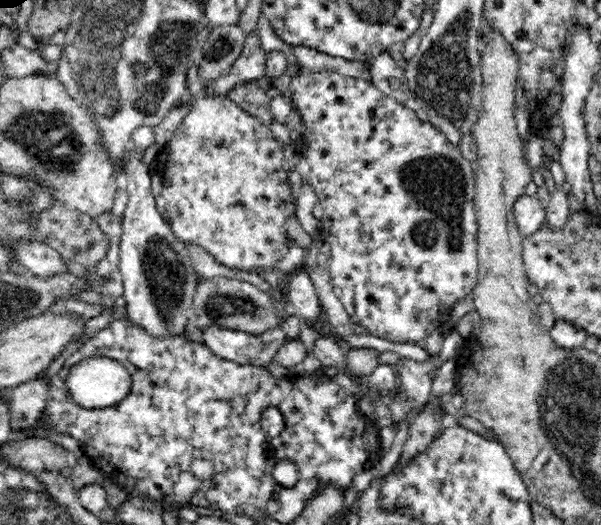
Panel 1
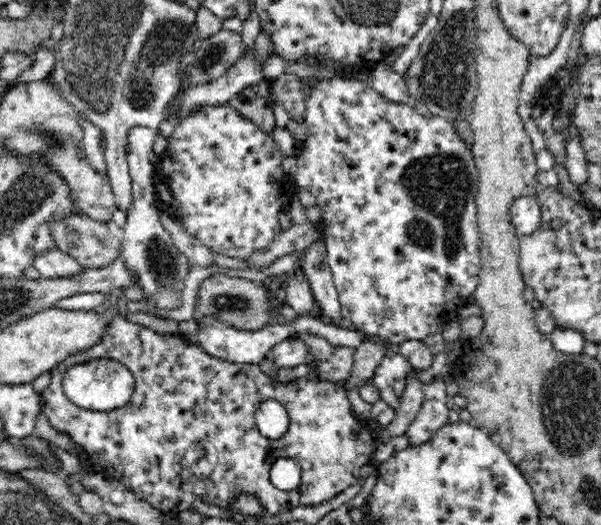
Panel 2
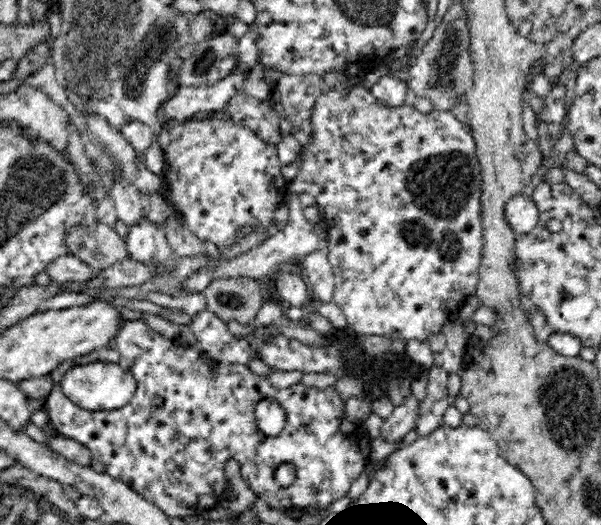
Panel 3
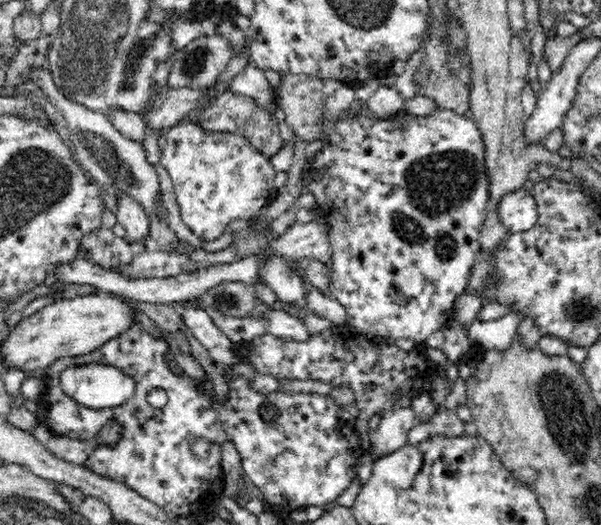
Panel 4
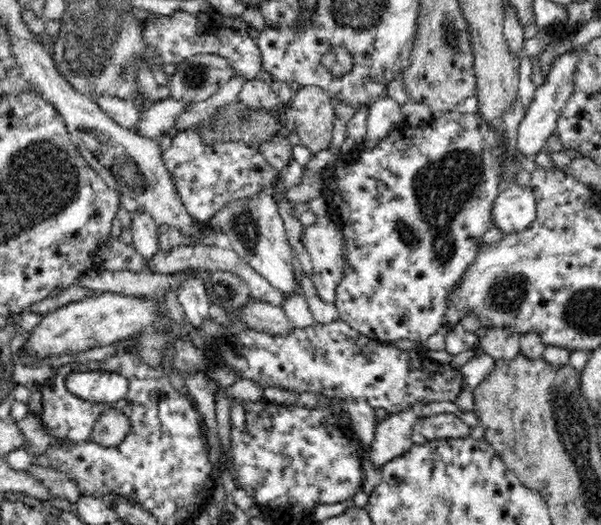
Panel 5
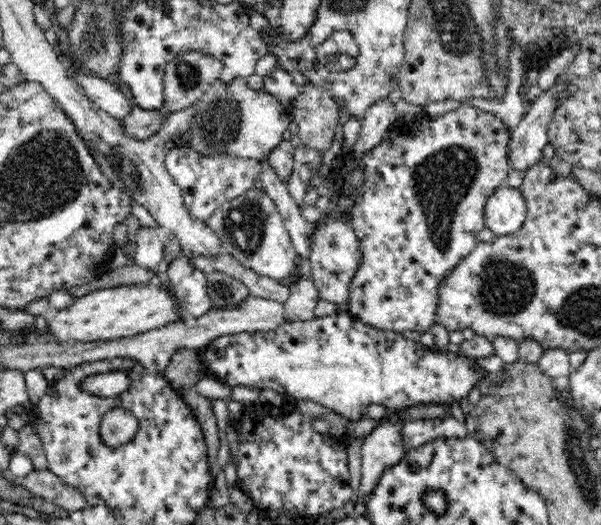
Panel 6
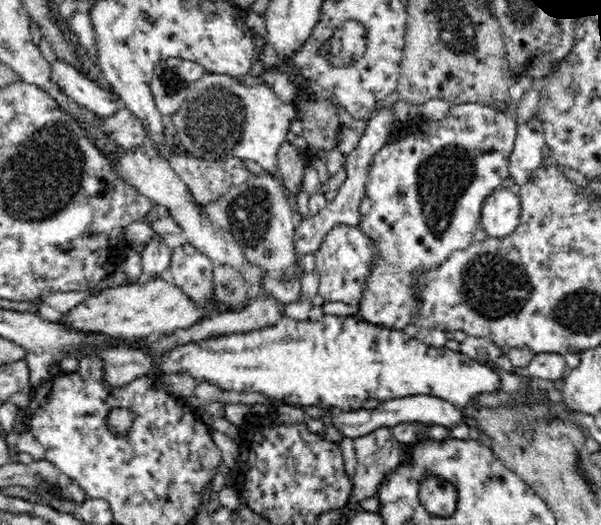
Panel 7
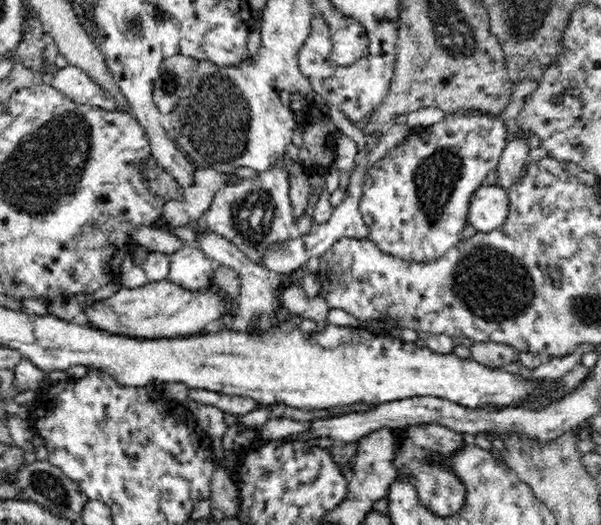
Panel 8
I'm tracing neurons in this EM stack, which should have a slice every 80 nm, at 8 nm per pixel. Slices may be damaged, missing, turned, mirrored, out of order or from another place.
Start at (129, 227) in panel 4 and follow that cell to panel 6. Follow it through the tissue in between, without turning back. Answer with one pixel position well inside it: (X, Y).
(150, 255)

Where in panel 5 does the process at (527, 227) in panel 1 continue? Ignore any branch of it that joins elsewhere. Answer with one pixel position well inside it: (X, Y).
(514, 208)

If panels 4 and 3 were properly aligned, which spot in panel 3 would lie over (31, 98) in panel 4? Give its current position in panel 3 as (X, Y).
(36, 93)

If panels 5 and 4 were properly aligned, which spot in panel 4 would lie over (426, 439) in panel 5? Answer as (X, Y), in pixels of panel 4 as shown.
(420, 441)

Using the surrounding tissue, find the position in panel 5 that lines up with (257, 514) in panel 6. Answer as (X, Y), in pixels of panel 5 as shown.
(254, 513)

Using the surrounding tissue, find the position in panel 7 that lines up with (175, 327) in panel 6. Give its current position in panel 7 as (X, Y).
(178, 329)

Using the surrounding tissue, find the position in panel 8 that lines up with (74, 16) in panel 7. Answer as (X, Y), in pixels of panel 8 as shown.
(89, 20)

